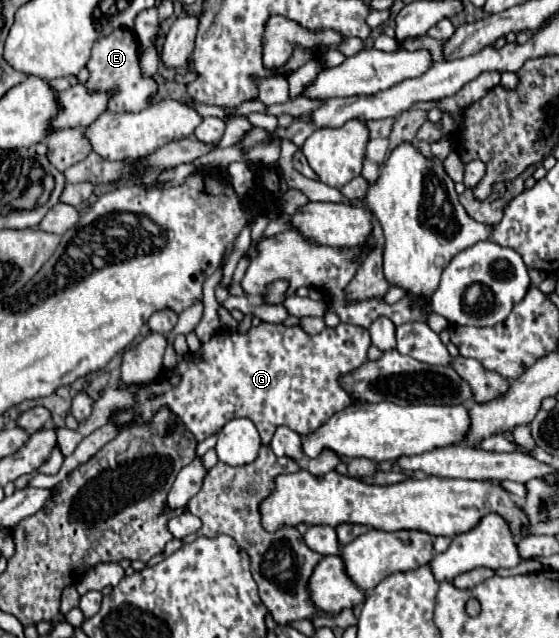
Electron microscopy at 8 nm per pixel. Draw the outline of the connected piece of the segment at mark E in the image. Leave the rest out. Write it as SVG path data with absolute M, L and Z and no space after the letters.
M116 29L108 37L98 39L92 47L92 57L86 65L90 69L88 89L118 89L118 93L108 101L108 111L114 113L136 113L144 107L148 107L148 99L156 93L156 83L150 77L142 77L140 65L138 65L138 41L128 29Z

